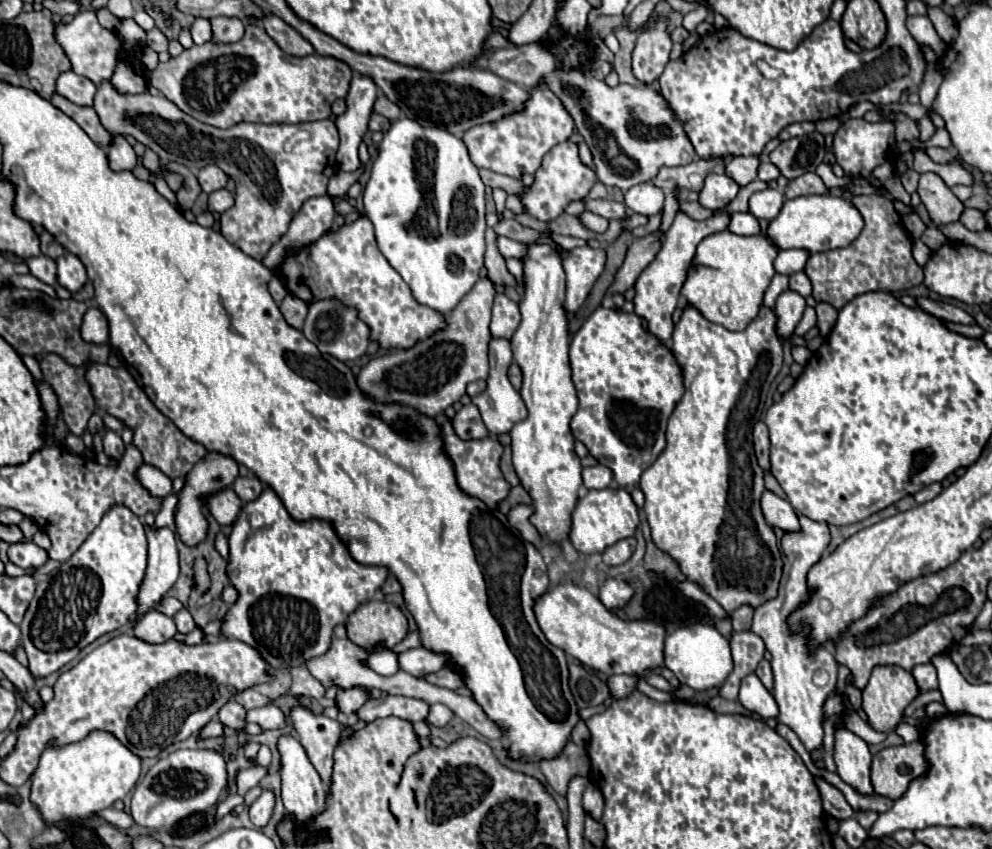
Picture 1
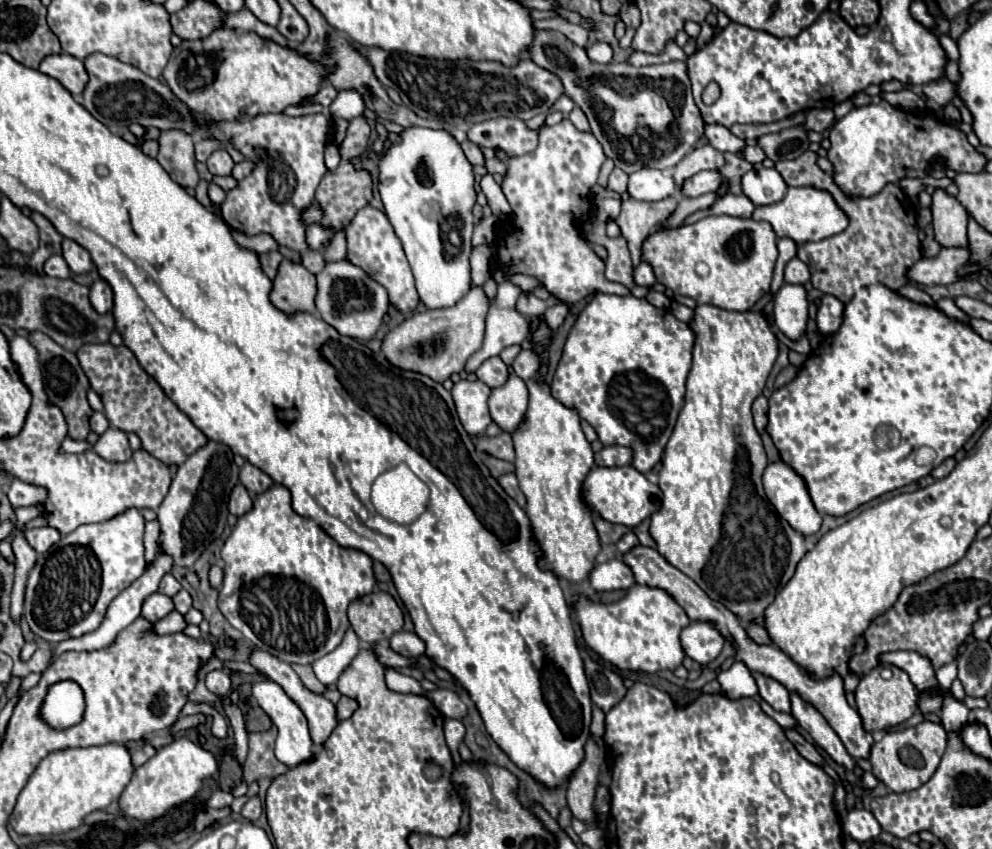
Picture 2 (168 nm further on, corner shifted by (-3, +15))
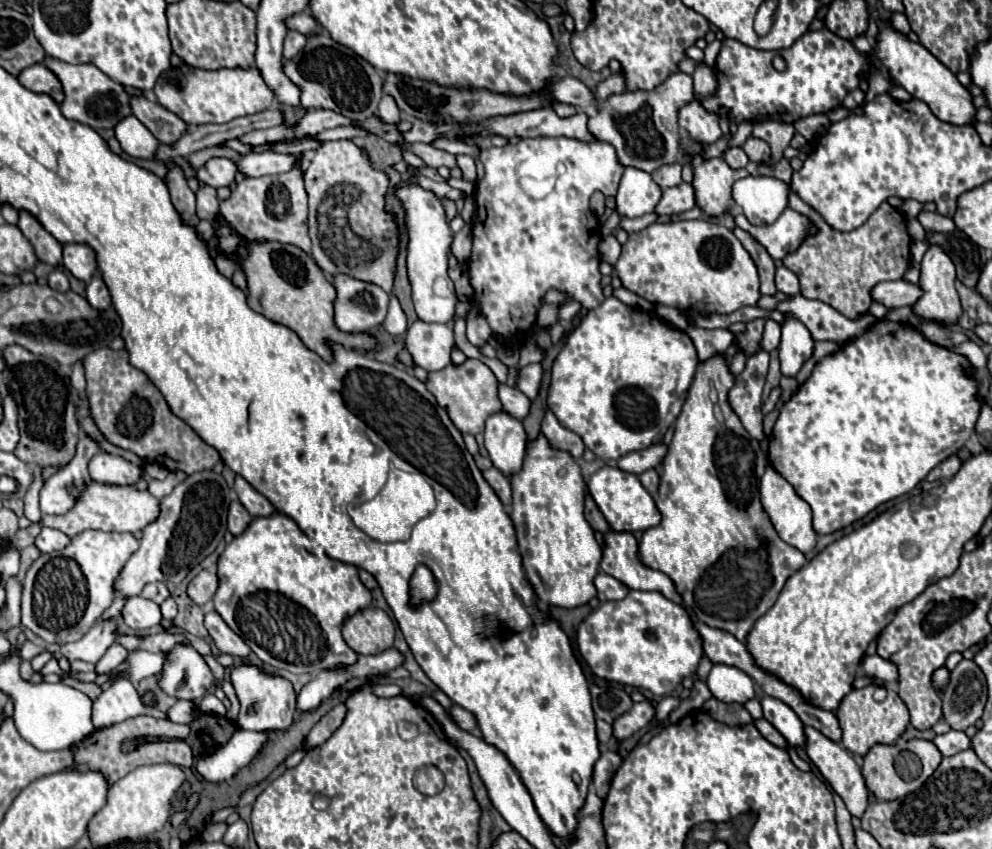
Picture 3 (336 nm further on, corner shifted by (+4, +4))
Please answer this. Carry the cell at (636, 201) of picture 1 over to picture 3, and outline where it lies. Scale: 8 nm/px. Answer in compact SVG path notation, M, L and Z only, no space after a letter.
M626 167L616 193L616 211L622 217L640 217L654 211L662 191L646 171Z

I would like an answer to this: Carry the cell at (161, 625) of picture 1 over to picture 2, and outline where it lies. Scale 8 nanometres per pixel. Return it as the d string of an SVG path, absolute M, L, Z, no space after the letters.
M159 592L151 594L145 602L143 602L143 610L141 610L141 616L151 620L151 622L157 622L161 618L165 618L169 612L173 612L175 606L173 606L173 600L169 596L163 596Z

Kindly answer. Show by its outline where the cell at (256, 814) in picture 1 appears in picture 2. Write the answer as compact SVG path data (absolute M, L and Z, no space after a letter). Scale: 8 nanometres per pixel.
M259 796L249 798L247 804L245 804L243 810L241 810L241 814L243 814L247 820L251 820L251 822L255 822L255 820L261 816L261 812L263 812L263 804L261 804Z

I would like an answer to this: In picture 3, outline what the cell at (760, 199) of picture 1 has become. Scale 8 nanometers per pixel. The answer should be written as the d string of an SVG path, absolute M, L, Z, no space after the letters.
M744 177L732 185L732 199L752 225L774 223L788 207L790 187L776 177Z

